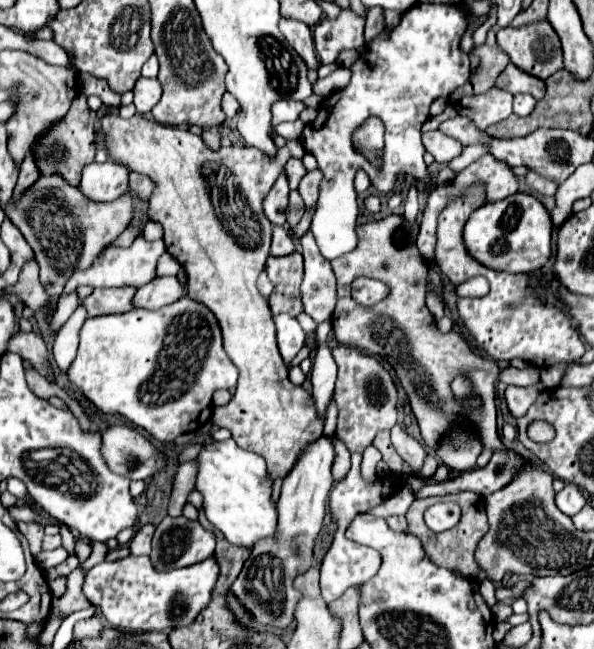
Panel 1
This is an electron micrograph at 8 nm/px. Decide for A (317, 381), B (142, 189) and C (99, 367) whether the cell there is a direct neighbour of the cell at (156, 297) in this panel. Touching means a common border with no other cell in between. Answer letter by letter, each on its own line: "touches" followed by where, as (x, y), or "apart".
A: apart
B: apart
C: touches (161, 306)

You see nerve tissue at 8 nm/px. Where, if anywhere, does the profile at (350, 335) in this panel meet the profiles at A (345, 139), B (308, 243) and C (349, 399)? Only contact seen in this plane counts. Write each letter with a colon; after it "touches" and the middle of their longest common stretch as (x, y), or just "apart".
A: touches (354, 249)
B: touches (336, 289)
C: touches (369, 354)

